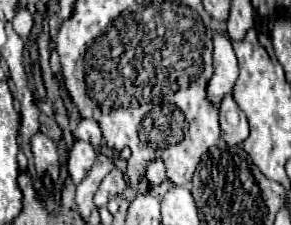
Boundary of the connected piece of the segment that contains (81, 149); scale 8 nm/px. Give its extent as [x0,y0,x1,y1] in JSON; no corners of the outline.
[69,141,97,185]

